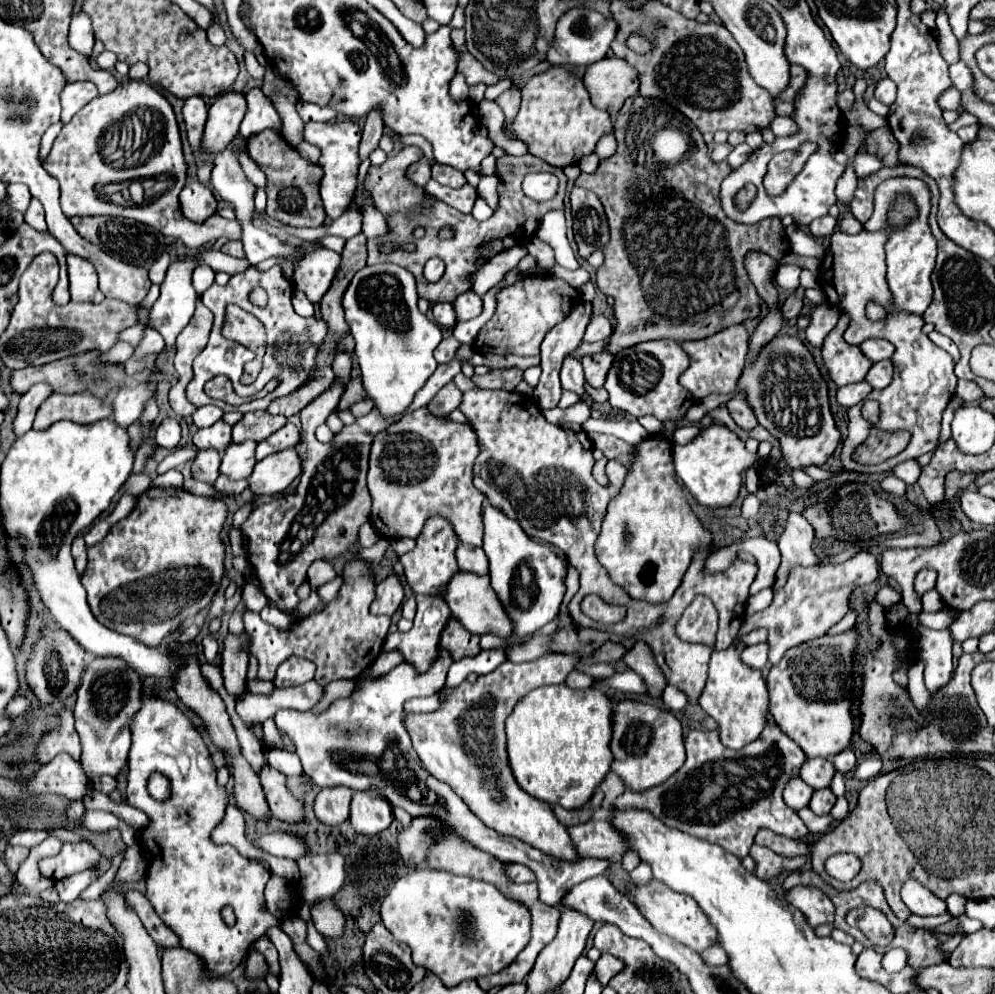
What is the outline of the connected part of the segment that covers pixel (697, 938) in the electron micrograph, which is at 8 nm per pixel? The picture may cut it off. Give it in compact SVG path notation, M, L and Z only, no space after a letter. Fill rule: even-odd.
M651 879L651 883L643 887L637 887L631 883L631 901L659 933L669 935L673 941L693 949L695 953L703 953L717 943L715 927L709 923L709 917L705 915L705 911L689 895L671 891L669 887L663 887L663 883L655 883L655 879Z

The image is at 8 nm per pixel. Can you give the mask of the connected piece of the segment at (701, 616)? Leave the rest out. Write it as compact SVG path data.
M697 595L675 625L679 639L687 643L703 643L709 647L715 645L717 629L718 613L711 599L705 595Z

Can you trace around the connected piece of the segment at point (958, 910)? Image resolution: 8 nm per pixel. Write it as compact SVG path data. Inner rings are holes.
M949 895L949 897L947 897L947 909L949 909L949 913L955 915L955 917L965 911L965 903L967 903L967 901L965 901L961 895Z

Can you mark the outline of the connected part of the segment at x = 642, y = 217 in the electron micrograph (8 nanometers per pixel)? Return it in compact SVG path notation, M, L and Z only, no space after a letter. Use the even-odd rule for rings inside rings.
M629 97L621 111L615 115L615 139L617 153L601 161L597 173L581 173L575 181L577 187L593 191L607 213L611 241L603 247L605 263L597 269L597 287L615 297L613 313L617 325L606 340L606 350L617 354L623 347L633 347L635 343L651 339L673 339L677 343L705 339L727 327L741 325L747 319L757 319L761 309L761 297L745 271L745 257L753 251L767 253L775 261L781 261L789 253L789 241L785 237L785 227L779 219L765 219L755 225L741 225L731 221L719 199L721 181L733 171L727 161L715 163L709 157L709 149L697 127L669 103L653 97ZM675 127L691 133L691 149L683 163L675 167L651 167L651 137L663 129Z

